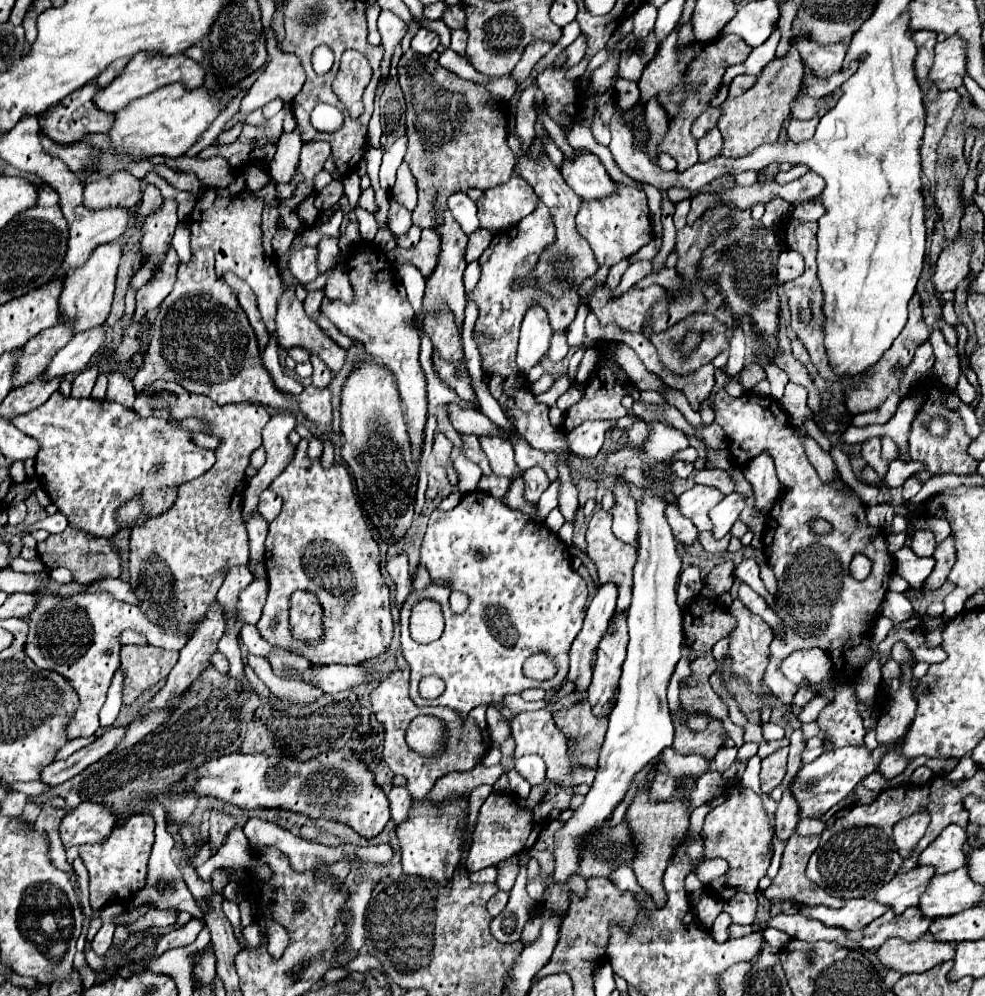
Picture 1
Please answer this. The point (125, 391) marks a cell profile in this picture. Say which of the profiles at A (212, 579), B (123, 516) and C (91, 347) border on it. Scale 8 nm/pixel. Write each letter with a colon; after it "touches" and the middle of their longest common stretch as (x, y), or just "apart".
A: touches (135, 400)
B: apart
C: apart

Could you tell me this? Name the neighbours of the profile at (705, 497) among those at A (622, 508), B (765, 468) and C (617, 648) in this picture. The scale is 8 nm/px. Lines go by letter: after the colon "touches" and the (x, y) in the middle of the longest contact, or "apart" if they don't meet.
A: apart
B: apart
C: apart

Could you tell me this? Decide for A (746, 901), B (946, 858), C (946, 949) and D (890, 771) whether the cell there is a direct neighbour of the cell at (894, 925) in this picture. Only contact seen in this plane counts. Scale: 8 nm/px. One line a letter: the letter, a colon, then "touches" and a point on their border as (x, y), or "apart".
A: apart
B: apart
C: touches (902, 939)
D: apart

